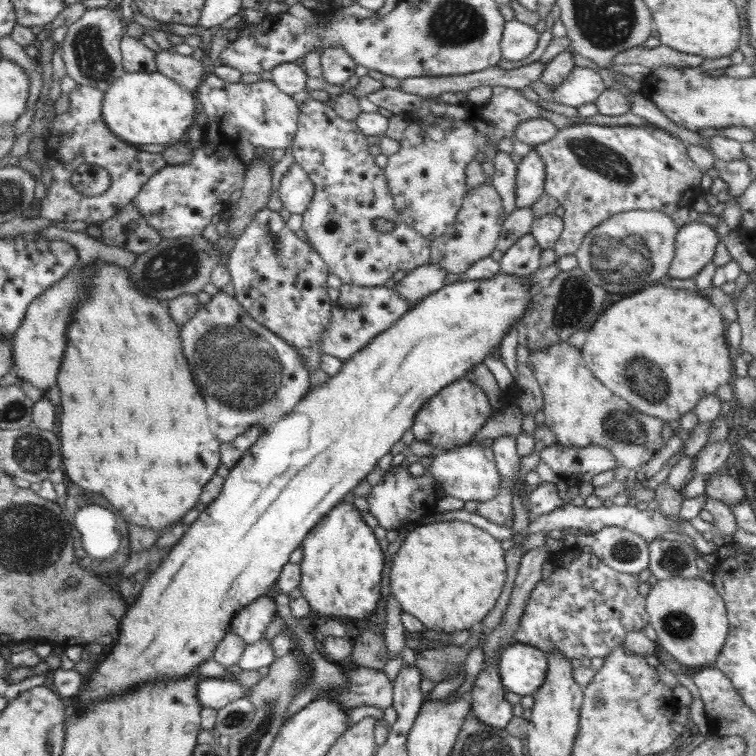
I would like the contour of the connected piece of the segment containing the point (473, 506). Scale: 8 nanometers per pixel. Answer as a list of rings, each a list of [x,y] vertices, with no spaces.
[[[504,485],[498,495],[487,501],[471,500],[464,503],[464,509],[487,518],[489,522],[504,526],[513,526],[512,494]]]

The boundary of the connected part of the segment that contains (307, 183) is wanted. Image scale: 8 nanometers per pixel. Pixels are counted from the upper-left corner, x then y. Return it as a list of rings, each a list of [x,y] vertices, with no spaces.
[[[292,163],[282,176],[279,194],[283,207],[291,214],[302,214],[313,200],[314,184],[307,172]]]

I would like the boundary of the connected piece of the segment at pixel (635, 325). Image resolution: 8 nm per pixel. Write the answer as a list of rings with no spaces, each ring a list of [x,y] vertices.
[[[648,286],[646,290],[638,291],[628,298],[622,298],[594,322],[594,325],[588,330],[588,338],[580,349],[582,358],[584,358],[586,366],[590,369],[591,374],[603,385],[606,386],[613,394],[616,394],[620,399],[626,400],[632,408],[635,408],[641,413],[648,416],[655,416],[665,421],[679,420],[682,415],[693,411],[699,400],[706,396],[711,396],[718,391],[722,385],[732,384],[734,379],[733,362],[730,359],[730,352],[728,351],[728,343],[726,340],[727,323],[718,311],[718,308],[711,304],[709,300],[701,296],[695,291],[679,290],[678,288],[668,288],[668,286]]]

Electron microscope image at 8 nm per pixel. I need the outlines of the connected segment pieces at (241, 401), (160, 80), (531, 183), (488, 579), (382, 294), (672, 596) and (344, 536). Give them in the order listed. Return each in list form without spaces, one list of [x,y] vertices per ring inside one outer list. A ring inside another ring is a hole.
[[[222,290],[212,295],[210,302],[200,303],[192,319],[180,327],[180,344],[194,385],[206,403],[210,428],[221,443],[232,442],[254,426],[272,427],[283,416],[294,412],[299,400],[310,390],[308,370],[296,348],[255,322],[235,297]]]
[[[156,71],[124,73],[104,92],[102,118],[118,137],[132,145],[169,144],[183,141],[195,121],[196,104],[192,92]]]
[[[575,124],[564,127],[556,132],[552,140],[537,144],[528,156],[522,157],[517,165],[514,204],[516,208],[531,206],[544,193],[558,200],[558,204],[564,208],[563,231],[553,249],[558,259],[564,255],[574,255],[590,230],[610,216],[624,211],[664,212],[676,226],[681,227],[690,222],[688,212],[694,202],[694,187],[700,186],[703,175],[687,154],[687,145],[684,142],[654,126]]]
[[[454,520],[433,522],[428,526],[418,524],[416,530],[406,536],[396,558],[392,558],[390,590],[402,604],[401,610],[416,616],[427,629],[446,634],[469,630],[476,622],[482,622],[496,606],[507,576],[504,556],[504,550],[494,536],[468,522]]]
[[[343,284],[340,288],[338,301],[333,304],[330,325],[320,342],[321,354],[332,355],[337,359],[347,361],[364,348],[376,335],[390,329],[394,322],[401,318],[411,308],[404,298],[390,288],[364,288]]]
[[[702,576],[659,580],[651,586],[644,606],[650,626],[656,631],[658,647],[680,664],[708,666],[718,658],[729,631],[729,620],[724,599],[713,583]]]
[[[338,503],[301,544],[303,559],[298,588],[312,611],[329,618],[362,620],[376,612],[380,600],[380,581],[384,570],[384,554],[373,529],[362,519],[354,504]]]

